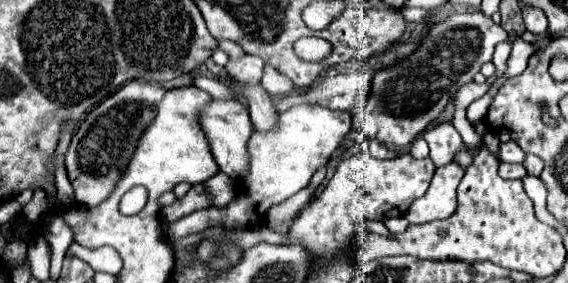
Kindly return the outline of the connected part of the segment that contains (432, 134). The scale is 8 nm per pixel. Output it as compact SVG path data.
M441 122L421 134L429 146L429 156L436 167L444 163L444 159L453 156L459 150L467 150L459 132L451 122Z

